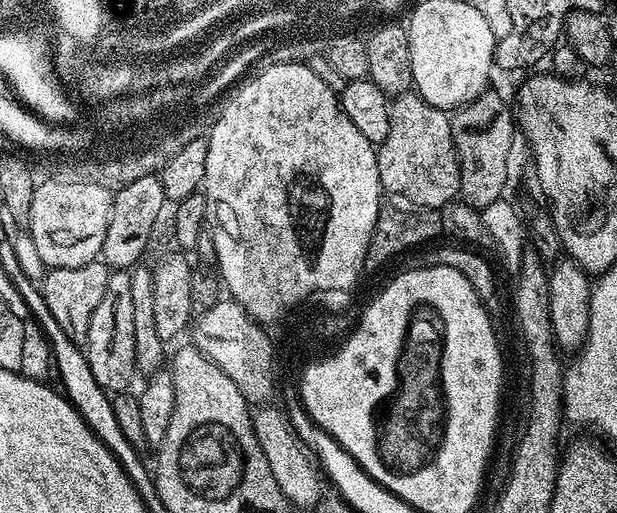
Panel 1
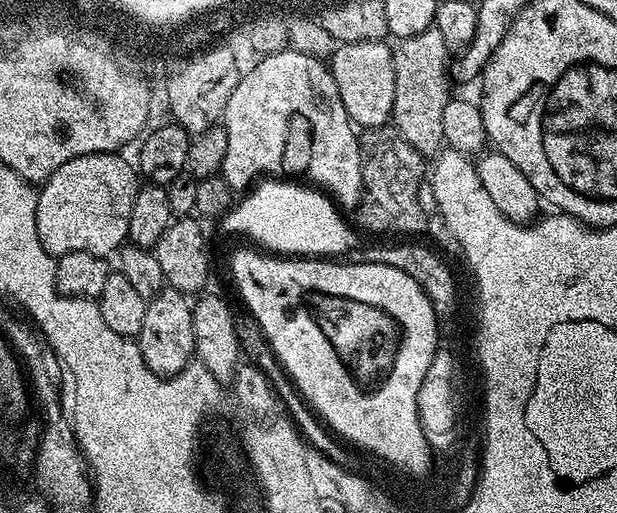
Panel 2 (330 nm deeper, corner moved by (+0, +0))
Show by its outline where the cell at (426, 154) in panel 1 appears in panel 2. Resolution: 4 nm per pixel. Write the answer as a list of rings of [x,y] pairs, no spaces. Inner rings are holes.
[[[435,26],[422,30],[422,34],[403,37],[397,44],[400,45],[392,48],[394,106],[391,123],[414,150],[428,158],[439,153],[445,143],[442,112],[450,99],[450,51]]]

